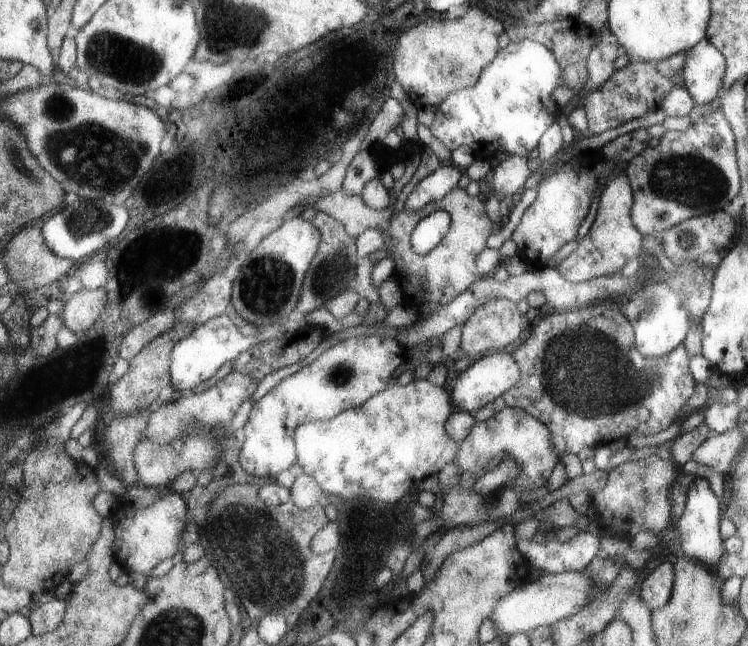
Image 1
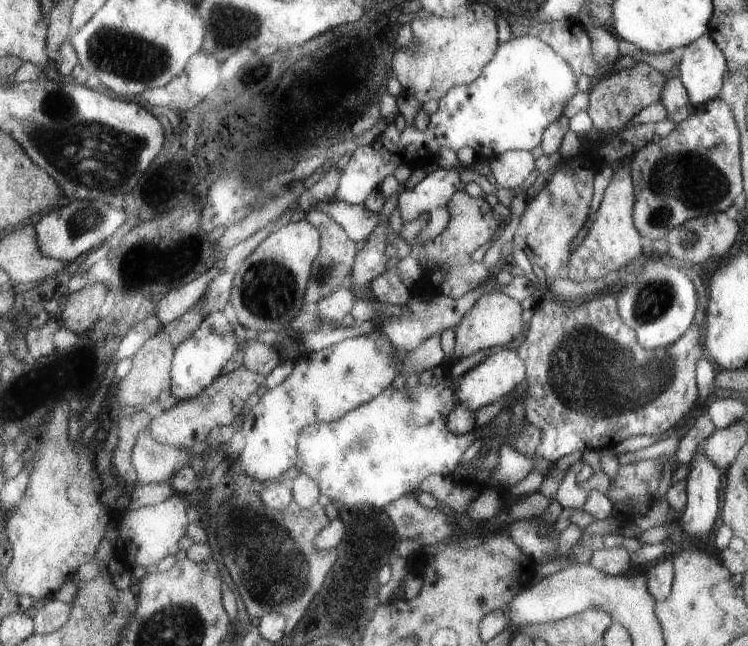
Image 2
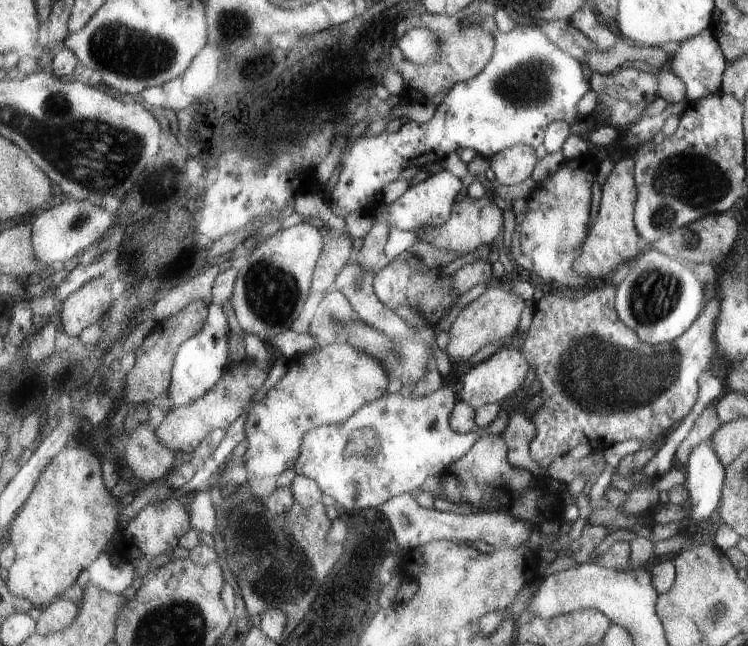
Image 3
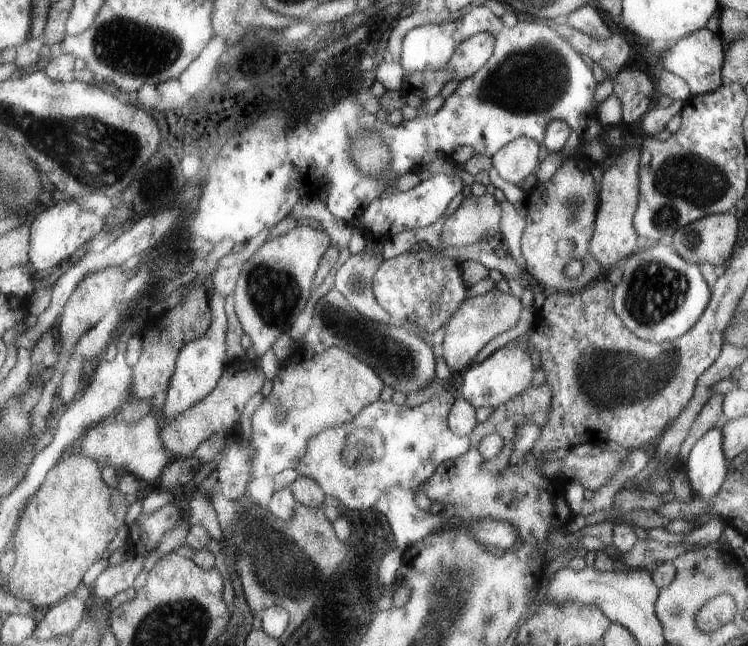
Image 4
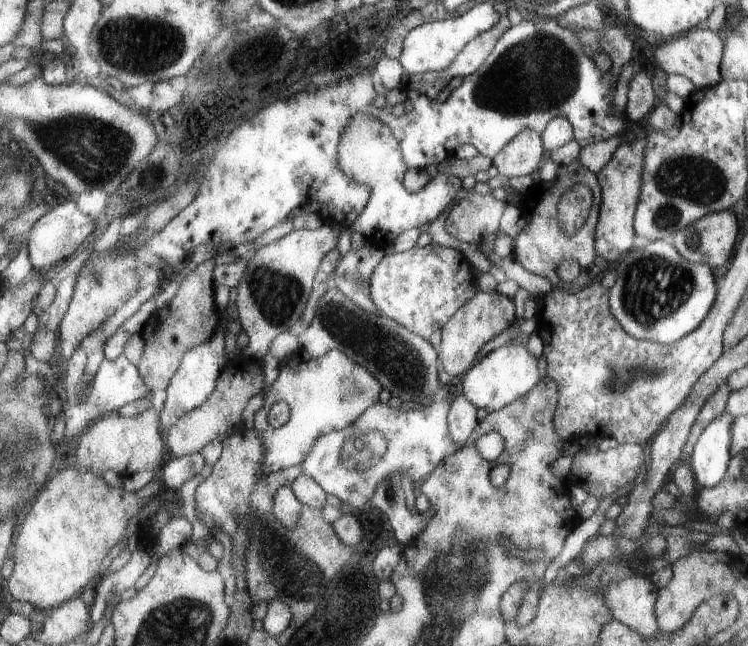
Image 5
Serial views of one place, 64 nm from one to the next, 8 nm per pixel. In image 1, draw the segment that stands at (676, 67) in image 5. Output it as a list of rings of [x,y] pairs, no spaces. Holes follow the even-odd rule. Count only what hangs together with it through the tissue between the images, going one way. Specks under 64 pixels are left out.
[[[703,38],[697,46],[685,52],[685,66],[681,70],[679,82],[691,94],[695,104],[707,104],[717,94],[721,94],[723,76],[727,70],[727,62],[719,50]]]

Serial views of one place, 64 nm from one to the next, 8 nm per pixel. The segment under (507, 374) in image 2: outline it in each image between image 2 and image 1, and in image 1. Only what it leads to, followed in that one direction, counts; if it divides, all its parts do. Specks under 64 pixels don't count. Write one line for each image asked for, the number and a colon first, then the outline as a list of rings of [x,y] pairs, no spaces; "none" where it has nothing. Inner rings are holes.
1: [[[493,352],[493,354],[485,354],[485,356],[477,358],[475,364],[471,364],[465,372],[461,372],[453,384],[451,396],[453,396],[455,412],[469,412],[469,414],[479,412],[489,402],[493,404],[493,402],[497,402],[497,398],[501,398],[503,394],[513,390],[513,386],[517,386],[517,382],[521,382],[521,378],[523,378],[523,370],[521,370],[519,362],[513,358],[513,354],[507,354],[507,352],[495,354]]]

